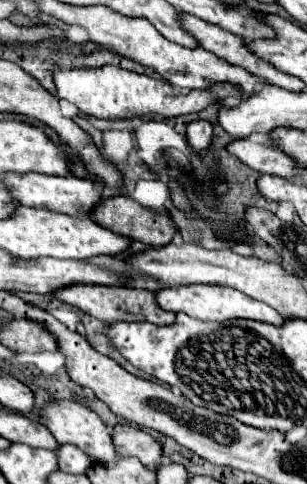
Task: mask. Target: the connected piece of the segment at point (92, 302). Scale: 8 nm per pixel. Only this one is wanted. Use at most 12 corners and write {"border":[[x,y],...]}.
{"border":[[67,285],[55,299],[101,321],[171,325],[147,289]]}

